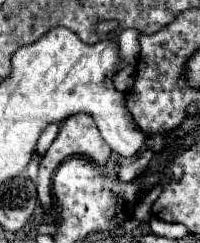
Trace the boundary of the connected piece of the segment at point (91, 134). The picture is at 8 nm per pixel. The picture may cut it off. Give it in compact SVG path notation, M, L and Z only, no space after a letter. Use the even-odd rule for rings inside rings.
M84 112L70 116L64 126L60 126L60 132L56 136L56 140L52 142L52 146L48 148L44 160L40 162L40 168L38 168L38 199L45 211L51 211L54 209L54 197L52 196L52 176L54 176L54 170L68 158L72 156L84 156L96 164L106 164L106 160L110 158L112 150L110 146L106 146L106 142L102 140L98 128L94 126L94 118L90 118L90 115Z

